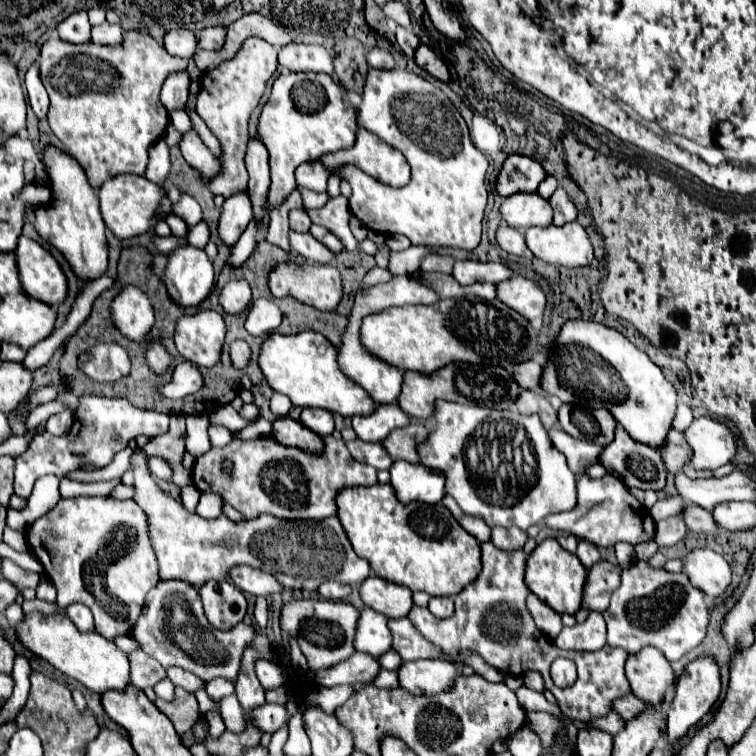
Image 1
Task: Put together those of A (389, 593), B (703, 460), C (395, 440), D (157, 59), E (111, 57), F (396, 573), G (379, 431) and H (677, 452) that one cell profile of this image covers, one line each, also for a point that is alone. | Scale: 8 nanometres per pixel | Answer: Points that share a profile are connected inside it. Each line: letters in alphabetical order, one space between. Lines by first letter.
A
B
C
D E
F
G
H

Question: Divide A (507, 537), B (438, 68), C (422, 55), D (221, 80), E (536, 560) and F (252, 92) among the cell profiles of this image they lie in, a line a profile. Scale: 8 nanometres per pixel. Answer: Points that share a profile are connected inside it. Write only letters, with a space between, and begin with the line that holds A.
A
B C
D F
E

